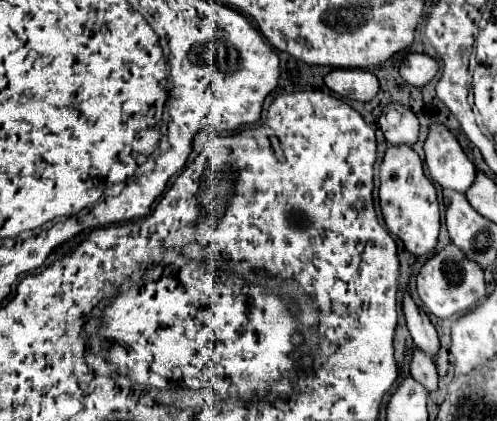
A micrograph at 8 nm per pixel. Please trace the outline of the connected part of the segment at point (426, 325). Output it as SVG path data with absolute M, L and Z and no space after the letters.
M404 291L404 297L402 297L402 311L404 311L404 317L406 317L408 331L414 339L414 345L420 347L424 353L428 353L434 359L438 345L440 345L436 329L430 323L428 315L414 303L414 299L408 291Z

